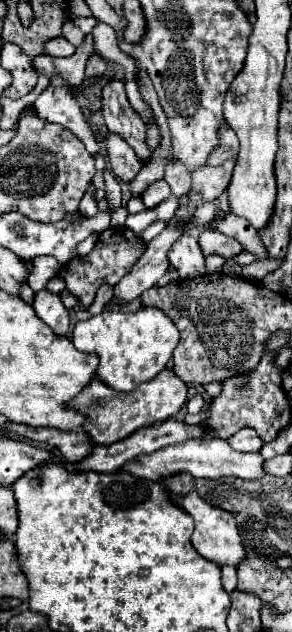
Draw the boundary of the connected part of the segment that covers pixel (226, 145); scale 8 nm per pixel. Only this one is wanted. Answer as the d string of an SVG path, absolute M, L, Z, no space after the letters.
M224 124L220 128L220 146L216 148L216 152L210 154L208 166L220 166L222 162L226 162L228 158L234 158L236 154L238 154L238 136L232 132L228 124Z

